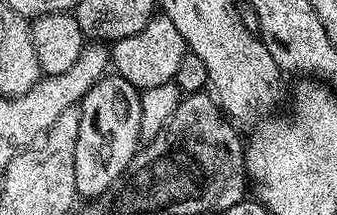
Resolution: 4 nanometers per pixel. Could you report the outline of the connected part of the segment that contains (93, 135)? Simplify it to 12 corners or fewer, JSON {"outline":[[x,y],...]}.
{"outline":[[105,74],[78,105],[77,197],[97,198],[141,147],[140,92]]}

